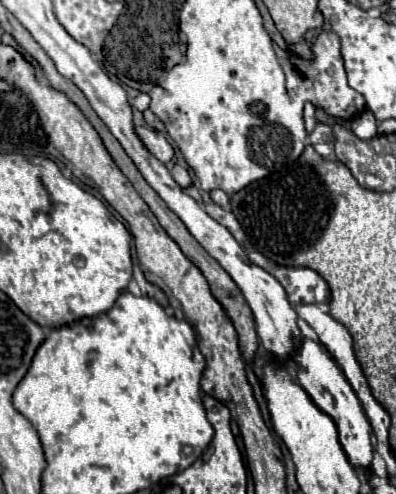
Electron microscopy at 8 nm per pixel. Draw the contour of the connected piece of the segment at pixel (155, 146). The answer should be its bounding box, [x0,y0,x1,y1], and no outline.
[136,126,174,162]

